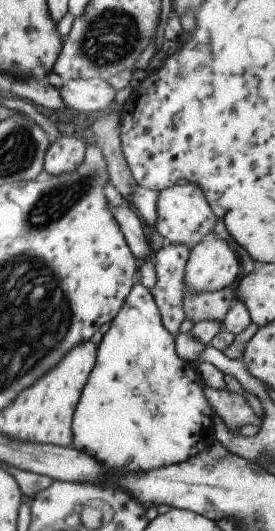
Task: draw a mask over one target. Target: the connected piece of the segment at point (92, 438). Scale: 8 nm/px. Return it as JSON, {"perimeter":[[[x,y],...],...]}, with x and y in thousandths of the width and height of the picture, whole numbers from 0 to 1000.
{"perimeter":[[[502,527],[396,608],[262,785],[262,842],[367,870],[385,887],[549,887],[702,863],[775,832],[775,778],[742,753],[716,695],[644,672],[636,633],[589,614],[545,550]]]}

